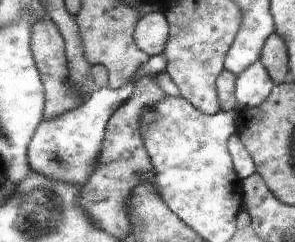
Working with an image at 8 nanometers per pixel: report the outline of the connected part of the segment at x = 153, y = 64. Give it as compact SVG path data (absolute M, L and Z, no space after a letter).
M163 54L151 55L151 60L143 66L143 69L139 70L139 73L127 85L121 86L119 89L111 89L108 86L98 88L75 109L69 110L60 117L43 119L27 150L31 170L34 173L44 175L46 178L71 183L75 187L82 188L99 164L102 146L106 141L108 119L121 104L130 98L135 82L139 81L140 77L156 76L165 71L166 65L167 60Z

